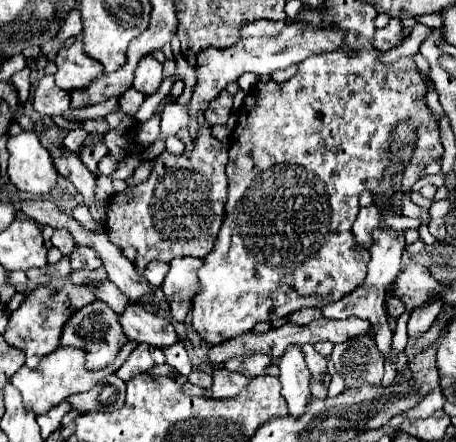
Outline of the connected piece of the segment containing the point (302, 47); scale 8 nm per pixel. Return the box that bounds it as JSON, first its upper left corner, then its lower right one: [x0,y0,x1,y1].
[162,24,344,136]

